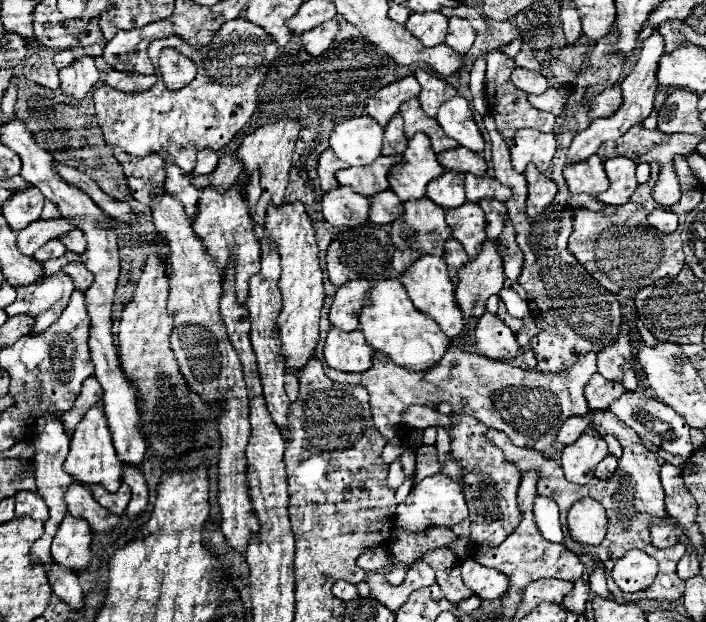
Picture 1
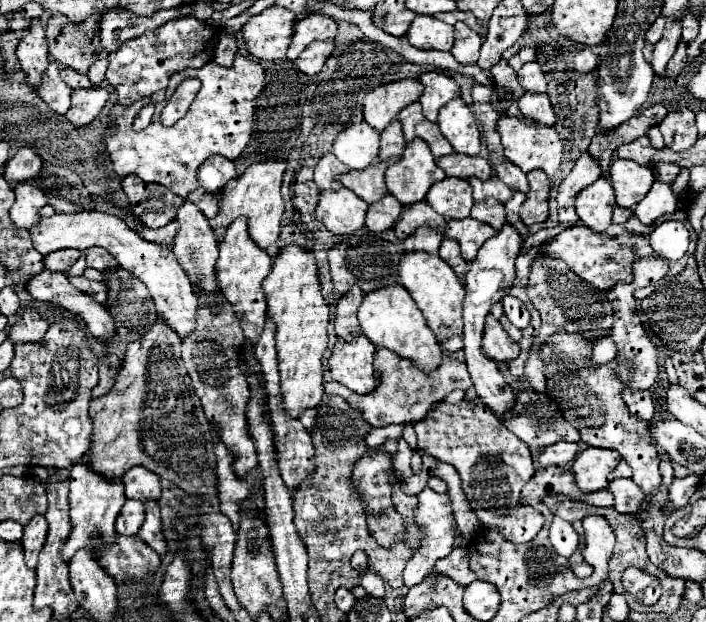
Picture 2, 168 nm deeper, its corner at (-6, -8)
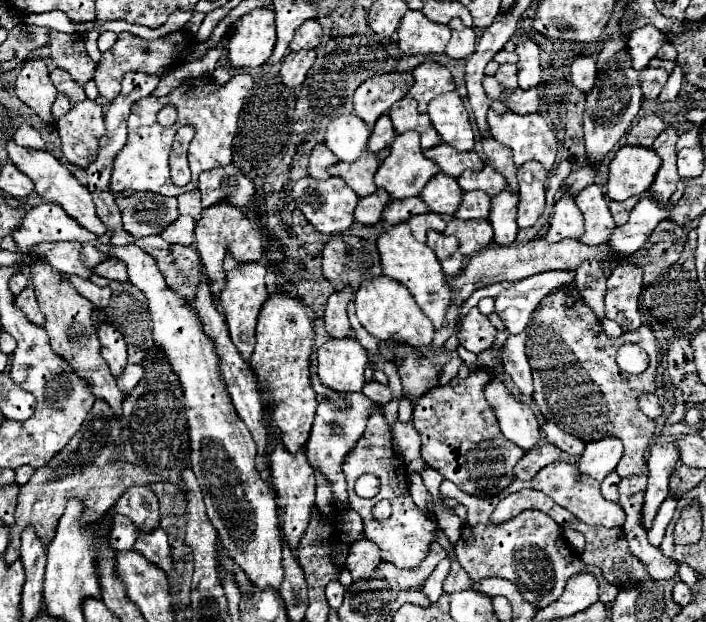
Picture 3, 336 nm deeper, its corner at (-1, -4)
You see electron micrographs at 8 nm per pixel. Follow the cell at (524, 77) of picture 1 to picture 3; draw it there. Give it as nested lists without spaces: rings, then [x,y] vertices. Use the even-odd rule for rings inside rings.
[[[525,40],[517,44],[519,62],[517,62],[517,78],[521,88],[531,88],[541,82],[541,66],[539,66],[539,46],[533,40]]]

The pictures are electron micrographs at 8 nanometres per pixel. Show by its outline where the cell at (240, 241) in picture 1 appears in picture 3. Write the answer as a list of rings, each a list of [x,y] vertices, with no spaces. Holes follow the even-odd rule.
[[[229,252],[225,256],[223,268],[225,268],[225,288],[221,290],[221,296],[219,296],[221,308],[225,312],[233,344],[237,346],[237,350],[241,350],[241,356],[249,360],[255,346],[255,324],[257,324],[259,308],[261,308],[261,302],[269,296],[267,284],[265,284],[267,268],[259,262],[237,262]]]

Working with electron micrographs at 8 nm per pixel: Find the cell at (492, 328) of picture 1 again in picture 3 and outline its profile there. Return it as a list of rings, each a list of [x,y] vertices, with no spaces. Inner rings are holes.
[[[471,308],[471,312],[463,318],[459,340],[461,346],[465,346],[469,352],[483,352],[495,344],[497,330],[491,324],[491,320],[479,312],[479,308]]]

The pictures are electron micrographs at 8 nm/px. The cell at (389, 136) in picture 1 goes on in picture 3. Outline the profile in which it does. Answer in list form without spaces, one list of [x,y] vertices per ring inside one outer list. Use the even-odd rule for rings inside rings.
[[[383,114],[383,116],[377,120],[377,124],[373,126],[373,130],[371,130],[371,138],[369,138],[367,148],[369,148],[371,152],[379,152],[379,150],[383,150],[383,148],[389,148],[395,138],[397,138],[397,132],[395,132],[395,128],[393,128],[393,124],[391,124],[391,118],[389,118],[387,114]]]

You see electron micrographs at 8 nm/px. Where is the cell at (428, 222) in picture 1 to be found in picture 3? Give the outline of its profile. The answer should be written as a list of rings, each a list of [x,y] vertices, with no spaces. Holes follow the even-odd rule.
[[[417,196],[405,200],[391,200],[383,214],[383,220],[387,222],[387,226],[397,226],[401,222],[407,222],[411,216],[423,212],[429,212],[429,206],[425,206],[425,202]]]

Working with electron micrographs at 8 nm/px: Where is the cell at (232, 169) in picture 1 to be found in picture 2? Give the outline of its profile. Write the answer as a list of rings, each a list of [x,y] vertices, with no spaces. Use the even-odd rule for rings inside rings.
[[[196,188],[194,192],[188,194],[186,200],[194,202],[198,206],[198,210],[202,210],[202,214],[206,214],[206,218],[214,218],[218,214],[220,194],[208,194],[204,188]]]

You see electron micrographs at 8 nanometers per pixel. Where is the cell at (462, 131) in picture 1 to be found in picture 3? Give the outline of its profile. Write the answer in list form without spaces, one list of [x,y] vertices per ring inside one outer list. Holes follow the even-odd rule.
[[[449,92],[433,98],[433,102],[429,102],[427,114],[443,142],[451,144],[461,152],[473,150],[475,134],[471,128],[469,114],[457,92]]]

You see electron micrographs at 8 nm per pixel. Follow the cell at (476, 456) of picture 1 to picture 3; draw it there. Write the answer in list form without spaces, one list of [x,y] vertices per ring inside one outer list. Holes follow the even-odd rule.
[[[475,372],[475,374],[469,374],[467,380],[451,382],[447,386],[435,386],[421,398],[421,402],[417,402],[417,406],[413,410],[413,426],[421,436],[423,460],[431,468],[441,472],[443,478],[455,482],[461,490],[465,490],[465,494],[481,496],[481,498],[491,498],[491,496],[497,496],[499,492],[503,492],[515,480],[513,466],[525,454],[525,450],[521,450],[517,444],[509,442],[501,434],[497,420],[493,418],[493,410],[489,410],[489,404],[485,402],[483,386],[485,386],[485,380],[489,380],[489,378],[491,376],[487,372]]]

